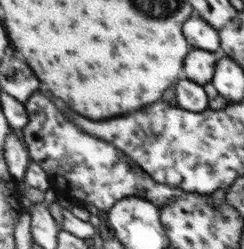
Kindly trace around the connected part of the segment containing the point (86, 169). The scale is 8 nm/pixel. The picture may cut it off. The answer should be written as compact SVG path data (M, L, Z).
M35 92L24 106L29 123L18 132L21 142L29 150L31 159L49 174L49 182L58 200L71 200L75 206L83 208L91 204L107 213L118 200L137 196L148 199L161 210L178 192L155 182L139 164L113 144L79 130L43 92Z

